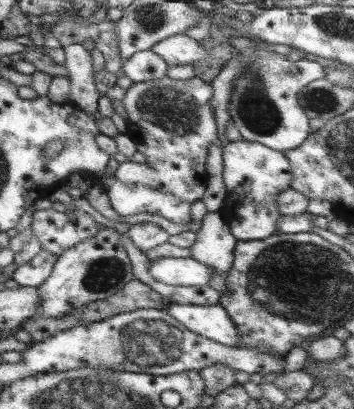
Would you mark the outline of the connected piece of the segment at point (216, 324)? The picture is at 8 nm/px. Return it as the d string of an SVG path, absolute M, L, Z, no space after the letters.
M167 303L165 310L187 330L224 346L239 345L239 334L227 312L219 305Z

